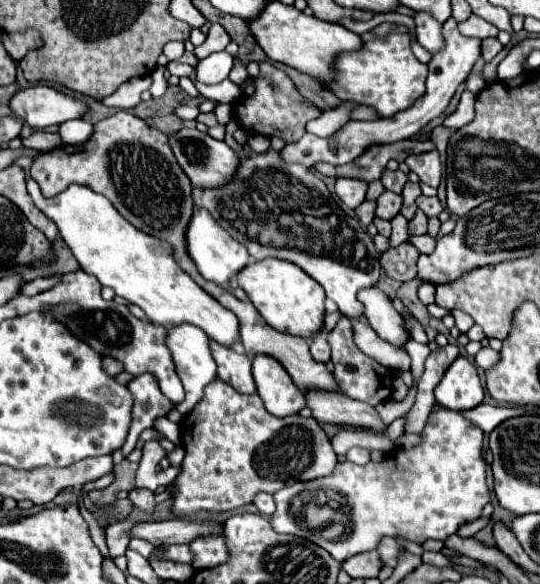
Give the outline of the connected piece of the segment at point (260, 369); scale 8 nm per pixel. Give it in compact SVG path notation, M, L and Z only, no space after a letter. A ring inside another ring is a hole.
M253 357L255 385L265 409L275 417L297 415L303 407L303 393L295 387L287 371L271 357Z

